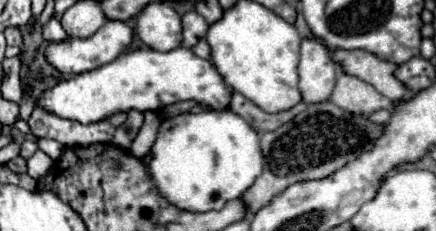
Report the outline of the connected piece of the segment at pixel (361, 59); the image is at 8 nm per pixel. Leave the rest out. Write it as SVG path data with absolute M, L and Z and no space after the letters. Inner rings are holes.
M366 50L332 52L332 58L344 68L346 74L372 84L380 94L384 94L392 102L402 100L410 92L406 84L394 76L398 64L386 62Z

